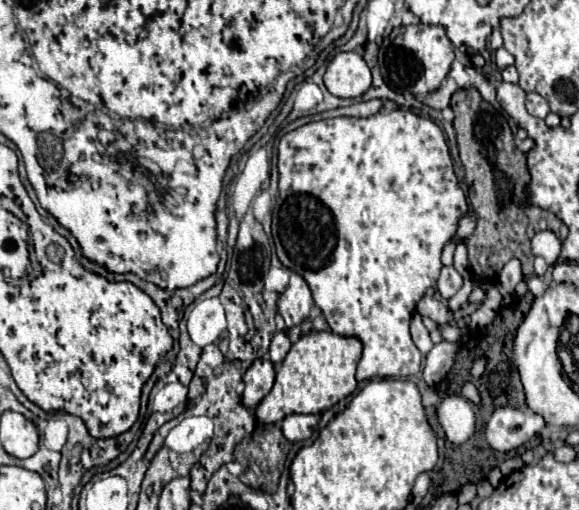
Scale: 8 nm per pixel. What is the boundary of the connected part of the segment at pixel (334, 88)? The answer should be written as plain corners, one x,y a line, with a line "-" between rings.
356,52
336,54
324,74
328,92
338,98
358,98
370,88
370,82
370,68

